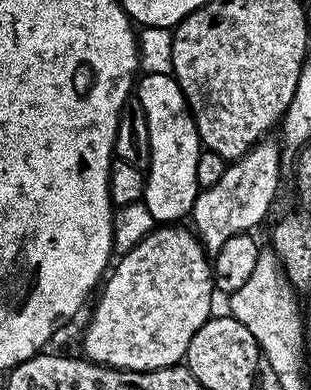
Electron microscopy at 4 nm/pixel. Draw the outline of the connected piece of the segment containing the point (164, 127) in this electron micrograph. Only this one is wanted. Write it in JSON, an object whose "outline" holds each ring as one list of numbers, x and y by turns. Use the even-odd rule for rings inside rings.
{"outline":[[165,71,156,72,147,74,142,81,140,78,135,85,136,100,140,101,143,111,147,115,147,131,151,131,151,156,149,156,143,200,149,206,151,215,155,219,168,219,170,222,177,223,188,218,193,212,193,204,199,192,199,186,195,179,195,163,203,151,203,146,201,137,197,134,197,122,187,108,187,102,177,78]]}

